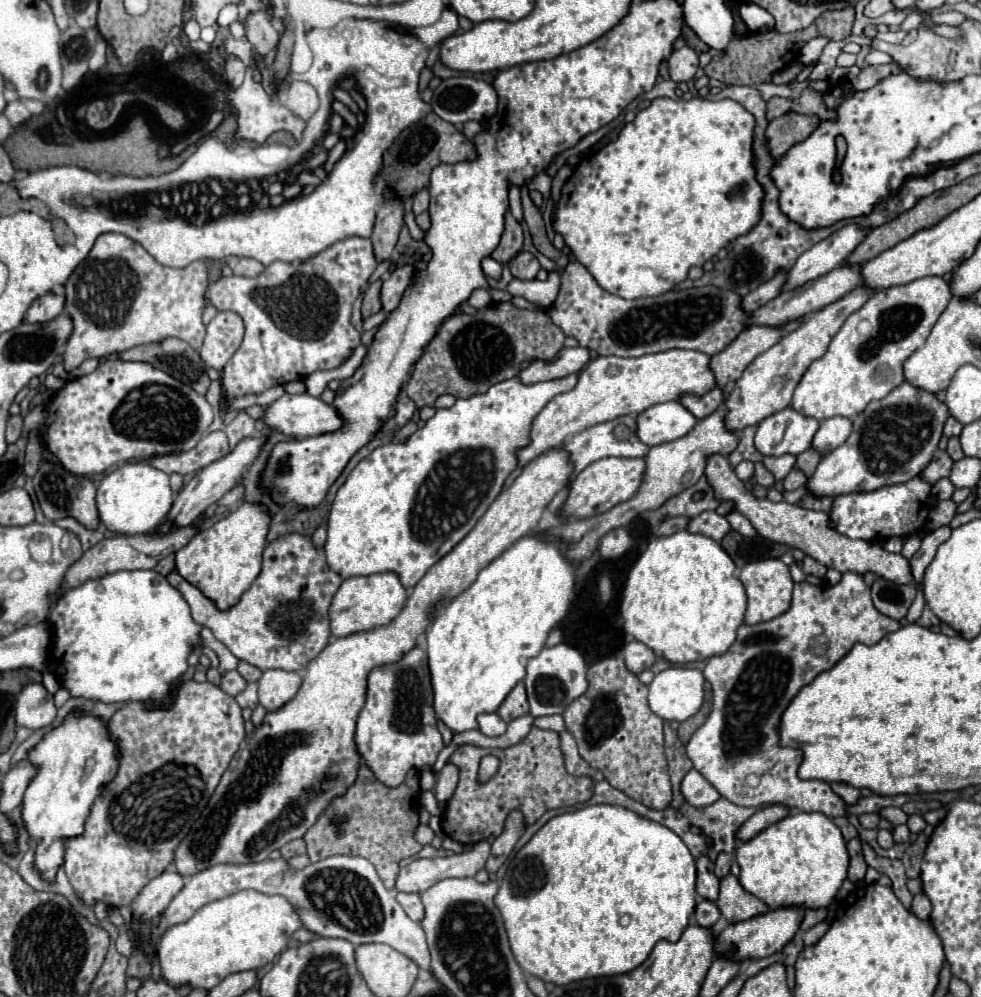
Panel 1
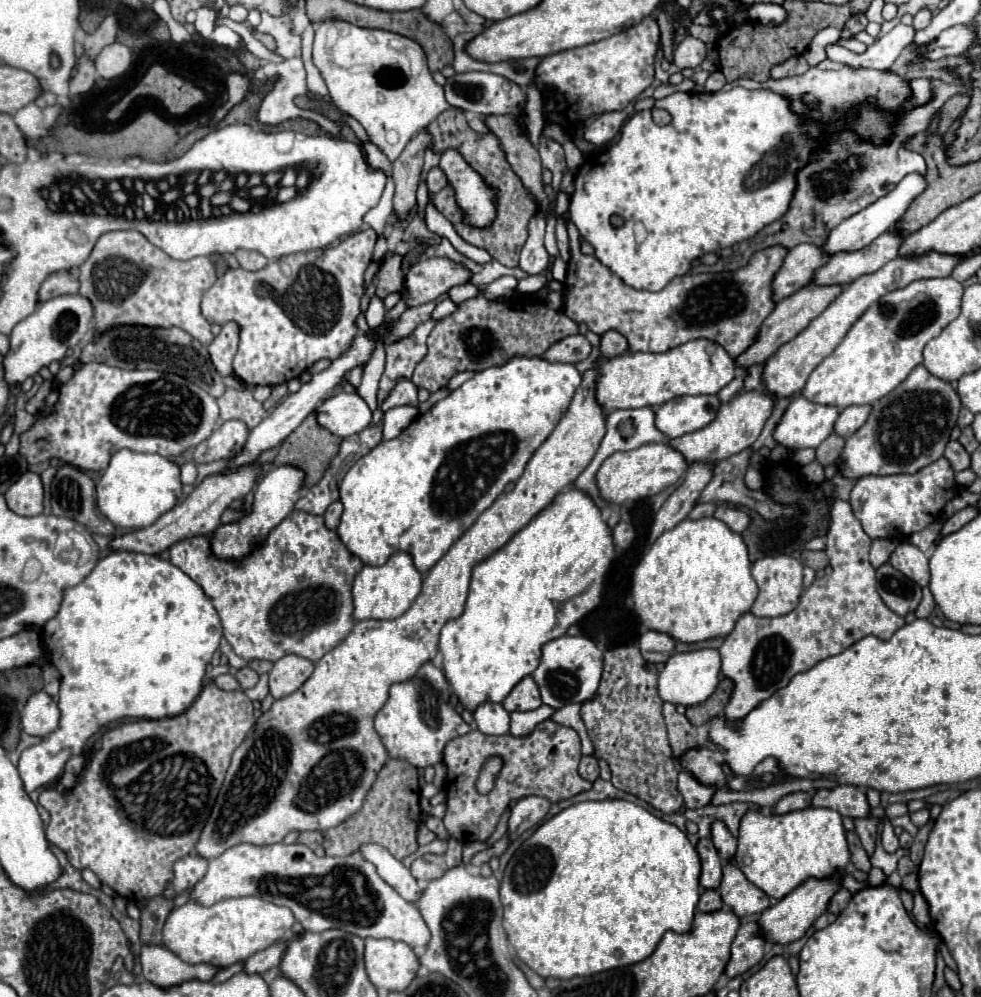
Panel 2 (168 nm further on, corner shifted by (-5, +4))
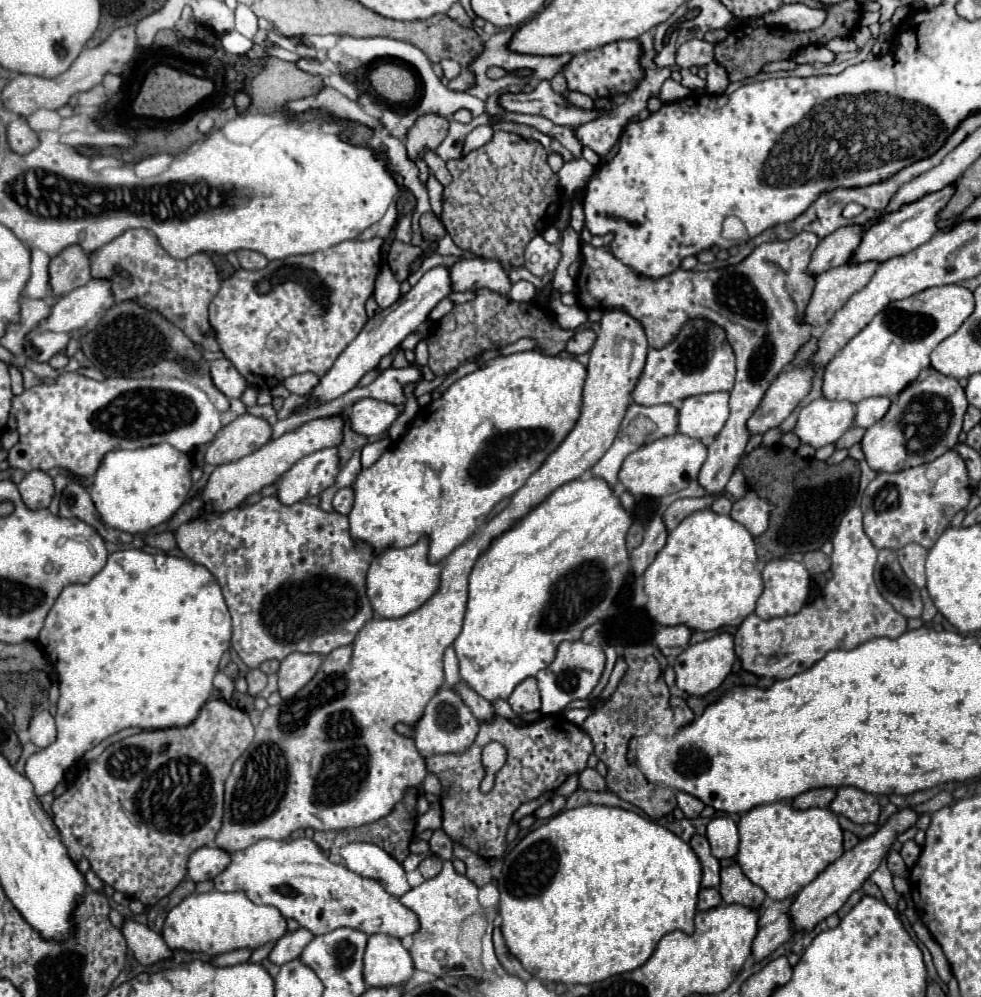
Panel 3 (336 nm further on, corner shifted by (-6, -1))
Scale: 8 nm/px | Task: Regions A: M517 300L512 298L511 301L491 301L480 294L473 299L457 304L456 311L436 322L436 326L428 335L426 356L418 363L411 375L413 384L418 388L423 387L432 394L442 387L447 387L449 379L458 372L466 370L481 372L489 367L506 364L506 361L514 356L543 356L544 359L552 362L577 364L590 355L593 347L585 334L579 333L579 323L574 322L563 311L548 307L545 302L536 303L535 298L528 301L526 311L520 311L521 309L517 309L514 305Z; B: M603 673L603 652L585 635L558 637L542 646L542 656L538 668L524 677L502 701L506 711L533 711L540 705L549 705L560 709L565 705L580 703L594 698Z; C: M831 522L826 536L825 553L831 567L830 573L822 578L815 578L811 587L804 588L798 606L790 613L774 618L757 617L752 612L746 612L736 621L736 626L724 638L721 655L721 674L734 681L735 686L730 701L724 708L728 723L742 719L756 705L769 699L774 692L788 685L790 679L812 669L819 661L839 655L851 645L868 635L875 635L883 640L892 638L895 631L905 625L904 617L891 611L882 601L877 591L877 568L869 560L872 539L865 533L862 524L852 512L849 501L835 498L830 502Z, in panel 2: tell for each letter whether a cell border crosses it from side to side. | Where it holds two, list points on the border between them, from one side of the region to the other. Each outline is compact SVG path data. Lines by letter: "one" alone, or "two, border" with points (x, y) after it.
A: two, border (578, 332), (554, 342), (543, 355)
B: two, border (530, 676), (538, 687), (543, 703)
C: one

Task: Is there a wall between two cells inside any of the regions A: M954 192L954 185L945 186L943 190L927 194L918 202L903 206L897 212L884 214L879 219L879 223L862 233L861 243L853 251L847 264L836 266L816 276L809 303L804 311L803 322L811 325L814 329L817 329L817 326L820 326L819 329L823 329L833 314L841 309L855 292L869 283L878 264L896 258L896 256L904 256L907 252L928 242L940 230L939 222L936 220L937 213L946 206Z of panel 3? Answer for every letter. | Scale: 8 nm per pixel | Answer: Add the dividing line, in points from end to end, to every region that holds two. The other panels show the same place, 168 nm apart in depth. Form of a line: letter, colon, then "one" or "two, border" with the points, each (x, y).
A: two, border (847, 263), (861, 263), (863, 261), (876, 261), (878, 263)

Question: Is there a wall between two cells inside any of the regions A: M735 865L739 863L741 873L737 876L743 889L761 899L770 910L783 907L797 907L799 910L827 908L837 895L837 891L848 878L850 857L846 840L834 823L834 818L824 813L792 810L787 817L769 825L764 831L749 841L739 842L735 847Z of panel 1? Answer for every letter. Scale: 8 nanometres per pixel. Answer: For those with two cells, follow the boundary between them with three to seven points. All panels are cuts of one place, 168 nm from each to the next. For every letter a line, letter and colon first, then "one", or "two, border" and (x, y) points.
A: one

